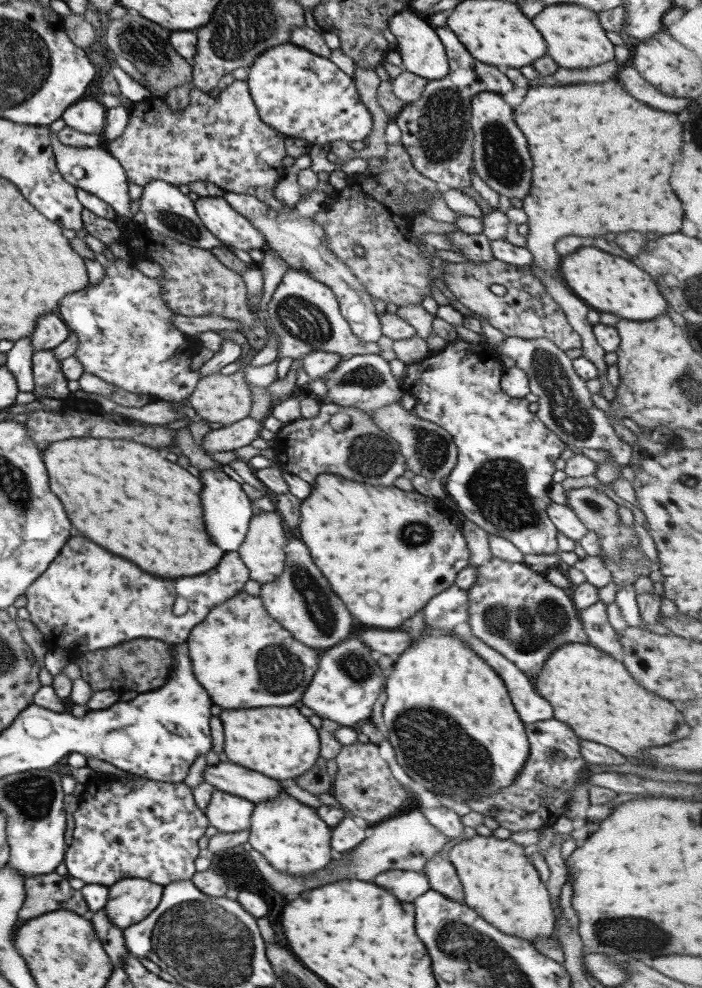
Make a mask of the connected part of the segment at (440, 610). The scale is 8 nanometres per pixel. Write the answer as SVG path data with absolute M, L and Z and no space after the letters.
M450 585L433 596L423 608L423 620L427 628L452 629L468 622L467 592Z

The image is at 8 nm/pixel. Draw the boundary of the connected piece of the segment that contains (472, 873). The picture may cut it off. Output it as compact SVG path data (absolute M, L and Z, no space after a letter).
M475 835L449 845L445 850L447 860L455 867L462 886L464 904L472 908L486 923L509 936L535 942L539 937L551 936L554 928L553 910L549 905L546 885L541 883L537 870L527 859L526 850L511 839L499 840L493 835Z

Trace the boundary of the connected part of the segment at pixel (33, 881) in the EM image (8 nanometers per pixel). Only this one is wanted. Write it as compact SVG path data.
M55 872L24 877L25 904L21 905L17 918L29 920L53 910L71 910L87 920L91 912L80 890L71 889L68 880L68 876L59 876Z

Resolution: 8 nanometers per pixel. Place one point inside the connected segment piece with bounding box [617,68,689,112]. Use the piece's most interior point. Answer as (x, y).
(628, 78)

